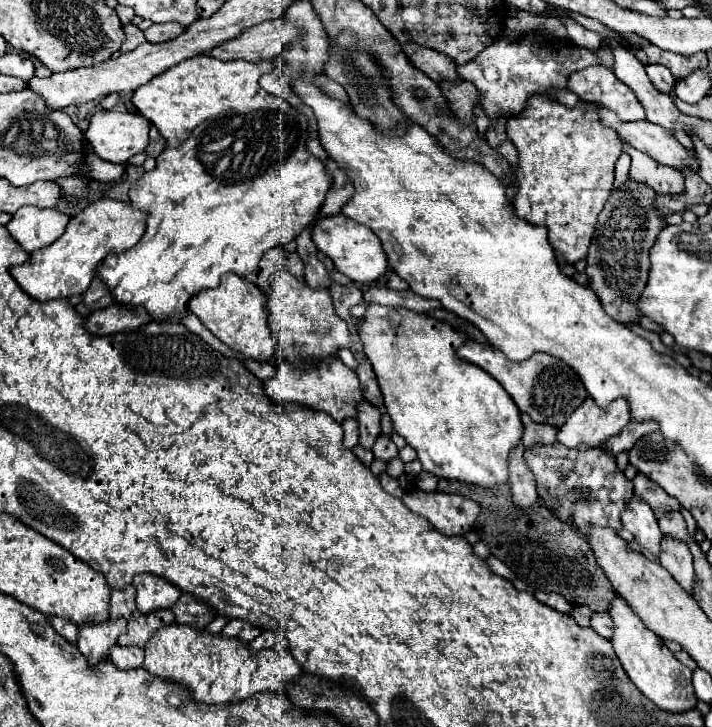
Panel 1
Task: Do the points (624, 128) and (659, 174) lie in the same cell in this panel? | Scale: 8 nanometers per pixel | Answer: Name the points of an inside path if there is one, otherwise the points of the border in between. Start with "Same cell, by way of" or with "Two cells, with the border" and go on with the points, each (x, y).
Two cells, with the border (620, 140), (627, 140), (635, 149), (650, 155), (659, 163), (681, 170)

